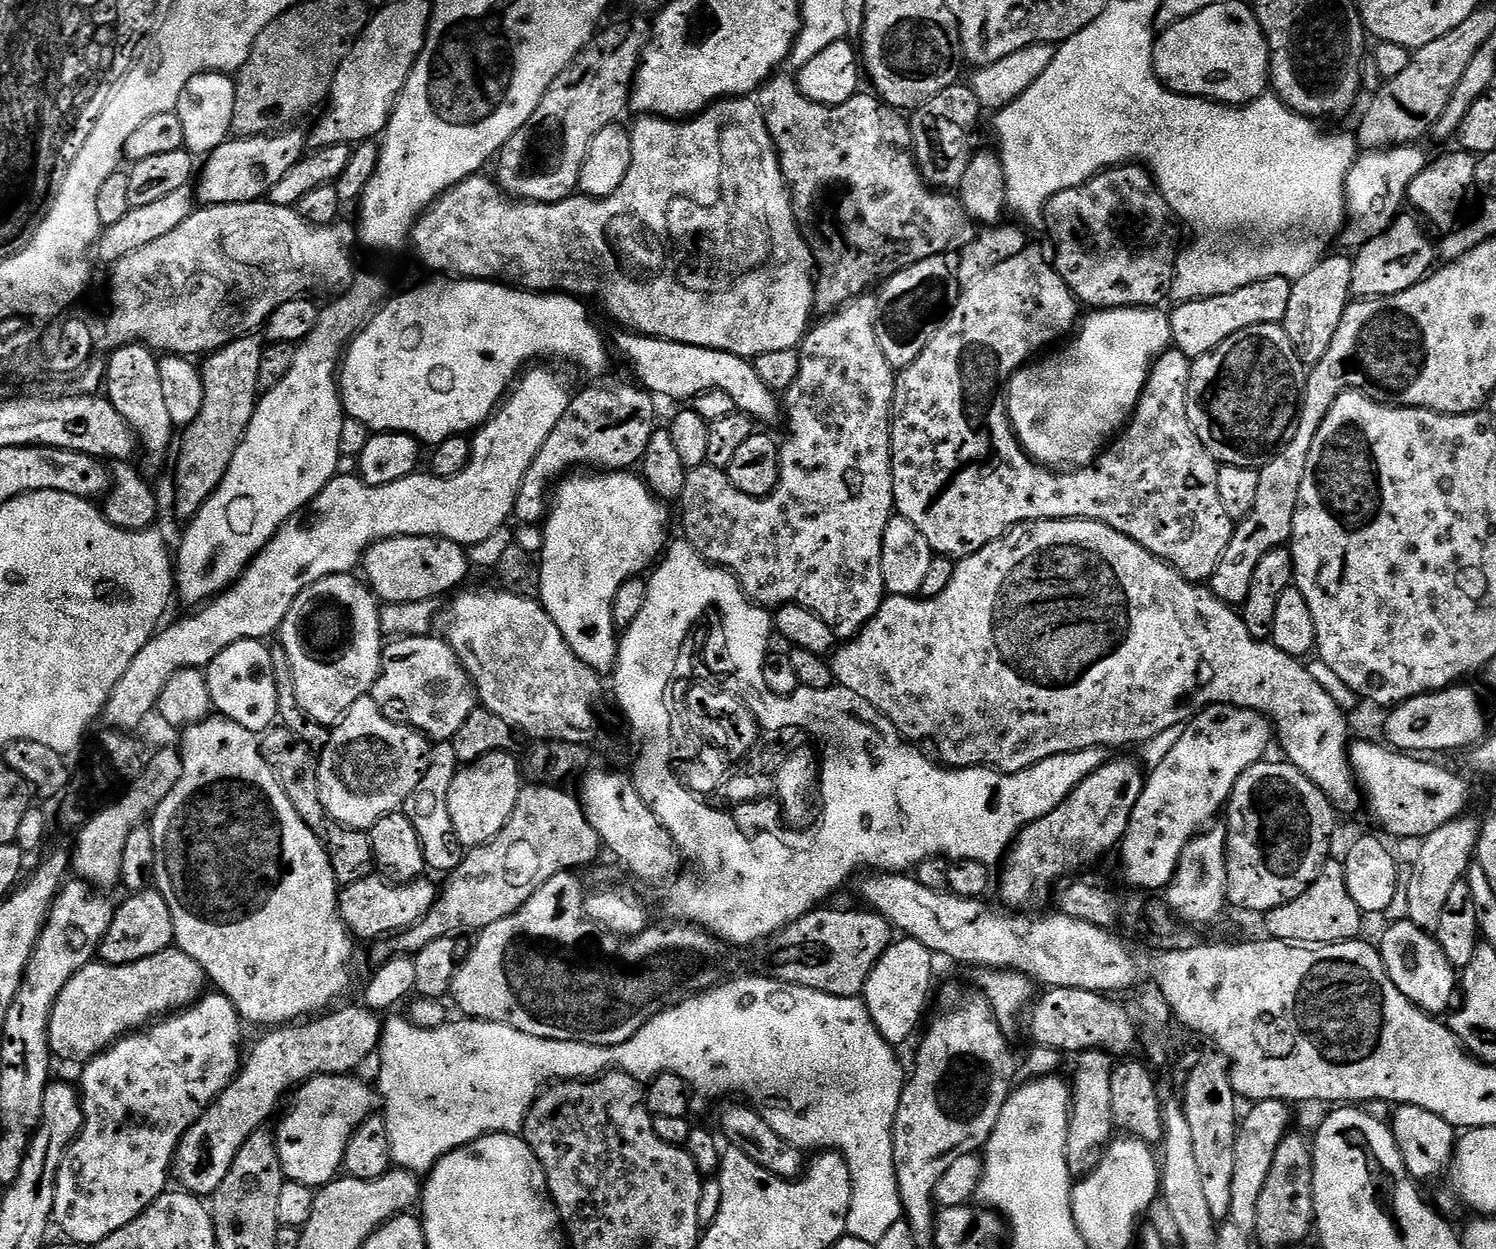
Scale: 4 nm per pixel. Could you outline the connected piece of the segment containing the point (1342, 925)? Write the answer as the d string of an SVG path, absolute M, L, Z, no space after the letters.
M1329 858L1320 868L1318 878L1298 898L1289 904L1270 910L1263 917L1264 928L1269 937L1297 946L1319 946L1322 944L1341 944L1355 940L1361 935L1360 919L1362 913L1358 902L1350 898L1346 886L1346 870L1339 859Z

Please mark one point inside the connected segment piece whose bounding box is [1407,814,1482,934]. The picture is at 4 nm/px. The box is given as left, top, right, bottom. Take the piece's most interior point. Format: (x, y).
(1443, 860)

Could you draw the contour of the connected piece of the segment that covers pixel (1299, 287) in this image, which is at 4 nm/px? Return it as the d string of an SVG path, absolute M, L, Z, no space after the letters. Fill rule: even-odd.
M1329 254L1313 268L1306 270L1306 274L1292 281L1290 306L1286 306L1282 327L1304 365L1318 363L1322 354L1330 350L1330 342L1334 342L1334 334L1338 334L1342 314L1353 296L1352 260L1349 257Z

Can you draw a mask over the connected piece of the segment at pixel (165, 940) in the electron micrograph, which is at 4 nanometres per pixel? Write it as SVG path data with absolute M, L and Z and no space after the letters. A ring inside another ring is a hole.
M155 890L131 893L124 905L117 907L112 913L112 921L100 943L99 959L106 964L129 964L142 958L150 958L150 954L158 954L162 950L173 947L176 935L174 922L170 914L170 906L166 906L166 898Z

